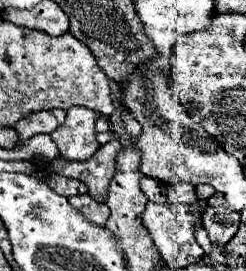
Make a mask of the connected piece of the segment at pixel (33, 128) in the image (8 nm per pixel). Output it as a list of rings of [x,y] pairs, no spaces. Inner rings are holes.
[[[62,109],[36,111],[36,113],[22,117],[16,125],[16,131],[20,135],[20,145],[38,133],[52,133],[56,127],[60,127],[64,123],[64,117],[66,117],[66,111],[62,111]]]

